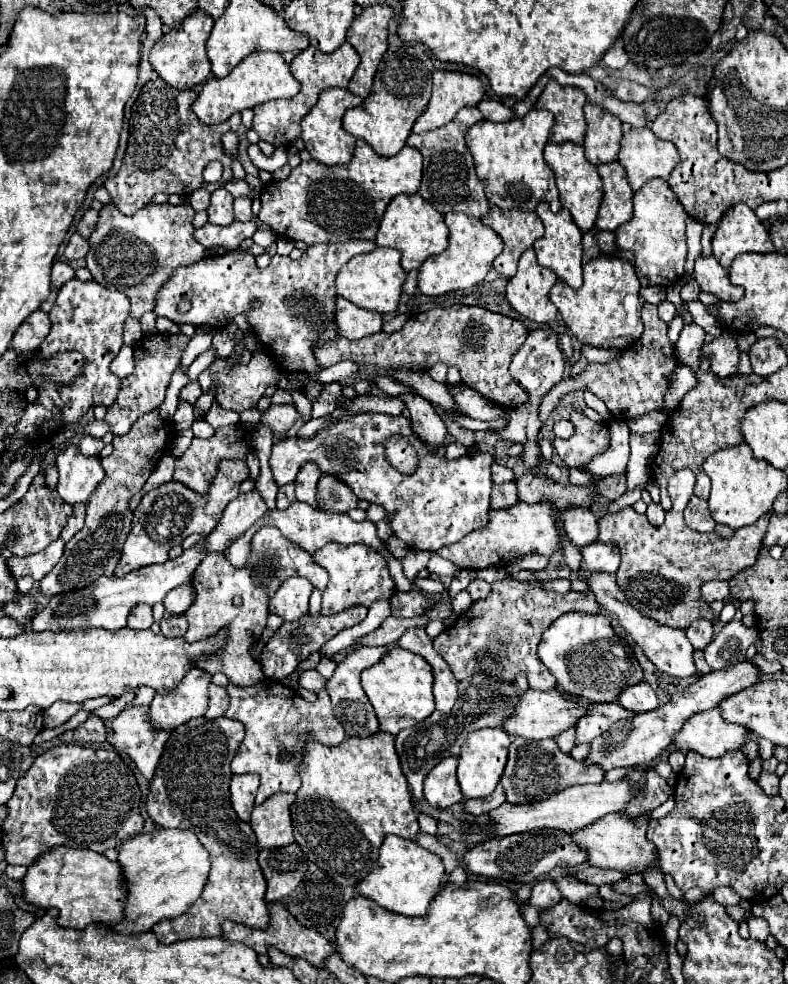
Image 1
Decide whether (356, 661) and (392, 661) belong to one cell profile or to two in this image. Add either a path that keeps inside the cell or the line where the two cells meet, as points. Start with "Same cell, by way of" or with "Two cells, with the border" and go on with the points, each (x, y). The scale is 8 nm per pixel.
Two cells, with the border (380, 731), (375, 709), (371, 702), (369, 702), (363, 686), (361, 686), (361, 672), (376, 664), (389, 651)

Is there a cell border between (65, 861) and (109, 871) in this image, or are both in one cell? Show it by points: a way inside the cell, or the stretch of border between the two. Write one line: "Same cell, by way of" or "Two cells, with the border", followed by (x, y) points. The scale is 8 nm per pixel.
Same cell, by way of (88, 868)

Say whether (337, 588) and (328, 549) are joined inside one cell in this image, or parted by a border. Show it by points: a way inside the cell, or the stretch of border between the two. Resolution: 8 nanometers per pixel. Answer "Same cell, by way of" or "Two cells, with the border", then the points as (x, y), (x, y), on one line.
Same cell, by way of (348, 568)

